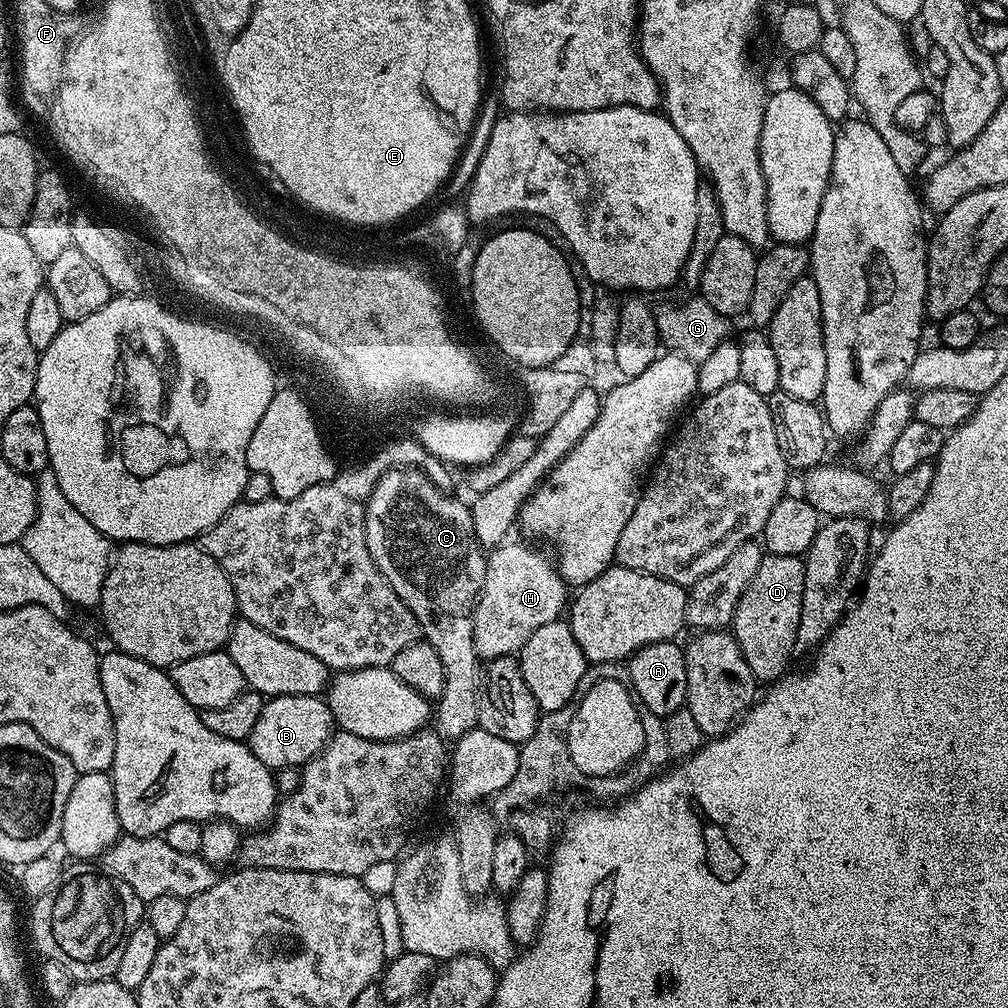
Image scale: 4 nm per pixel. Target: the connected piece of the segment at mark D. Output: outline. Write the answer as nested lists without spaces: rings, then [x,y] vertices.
[[[765,555],[742,598],[738,598],[730,631],[742,650],[742,658],[746,658],[746,666],[750,666],[757,681],[779,680],[789,671],[788,663],[794,660],[795,635],[802,611],[803,574],[801,557]]]

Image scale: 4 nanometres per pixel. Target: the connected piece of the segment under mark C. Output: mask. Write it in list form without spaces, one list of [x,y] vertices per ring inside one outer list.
[[[391,468],[388,472],[383,472],[378,478],[378,482],[372,488],[372,493],[368,499],[368,505],[364,511],[364,529],[366,530],[366,550],[370,550],[370,558],[374,558],[374,566],[378,566],[378,570],[386,578],[386,582],[390,582],[390,586],[394,590],[394,594],[398,594],[398,598],[402,598],[402,602],[406,602],[406,606],[410,610],[410,614],[414,614],[414,618],[420,627],[420,636],[423,643],[434,646],[438,659],[442,661],[442,671],[446,674],[446,686],[442,686],[442,694],[439,700],[434,704],[434,728],[441,736],[449,741],[455,742],[460,736],[477,727],[480,718],[480,701],[482,699],[482,661],[479,654],[476,653],[474,646],[474,622],[472,621],[472,613],[476,611],[476,597],[480,594],[480,587],[484,584],[484,575],[486,574],[486,552],[481,548],[480,543],[476,541],[474,534],[474,522],[472,521],[472,510],[467,503],[464,504],[460,500],[455,500],[452,496],[447,496],[438,485],[435,484],[433,477],[427,472],[422,472],[418,468]]]

